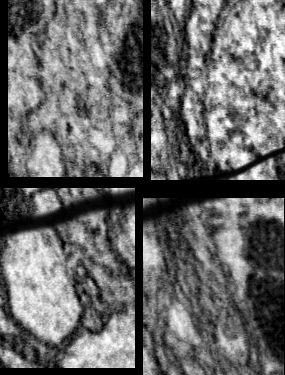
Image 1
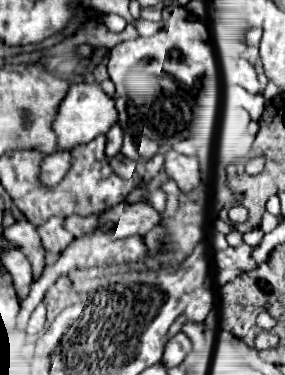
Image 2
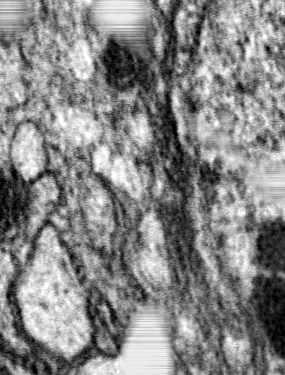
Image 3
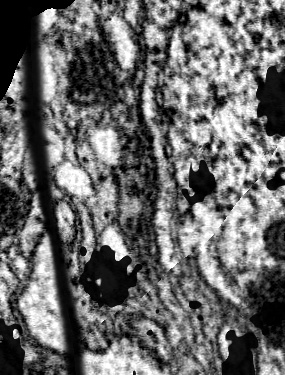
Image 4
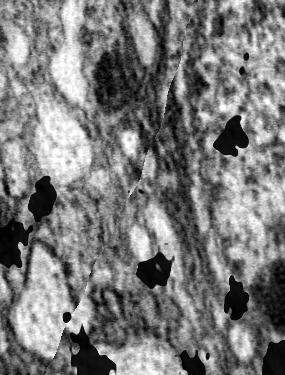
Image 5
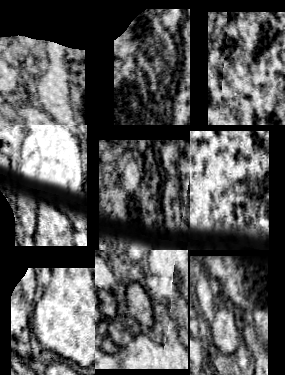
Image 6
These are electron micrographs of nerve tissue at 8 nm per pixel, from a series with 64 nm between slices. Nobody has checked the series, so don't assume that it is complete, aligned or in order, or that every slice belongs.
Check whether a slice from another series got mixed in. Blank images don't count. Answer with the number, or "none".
2

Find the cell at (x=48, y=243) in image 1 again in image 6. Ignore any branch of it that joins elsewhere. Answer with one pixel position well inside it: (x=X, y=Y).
(x=68, y=316)

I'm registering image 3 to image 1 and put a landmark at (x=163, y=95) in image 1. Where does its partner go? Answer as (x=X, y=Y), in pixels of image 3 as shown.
(x=150, y=91)

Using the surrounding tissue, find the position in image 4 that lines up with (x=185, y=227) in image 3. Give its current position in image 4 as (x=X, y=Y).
(x=151, y=241)

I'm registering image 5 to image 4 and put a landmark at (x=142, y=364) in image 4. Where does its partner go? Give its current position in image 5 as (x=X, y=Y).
(x=157, y=355)

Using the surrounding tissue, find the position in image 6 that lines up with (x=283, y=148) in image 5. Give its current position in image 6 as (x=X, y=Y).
(x=252, y=186)

